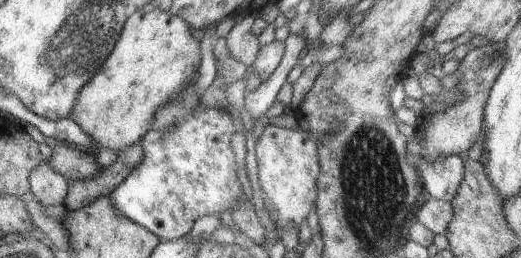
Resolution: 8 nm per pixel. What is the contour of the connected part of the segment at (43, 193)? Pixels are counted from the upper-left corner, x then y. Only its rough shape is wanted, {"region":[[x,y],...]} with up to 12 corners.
{"region":[[44,161],[28,176],[42,206],[63,204],[68,180]]}

